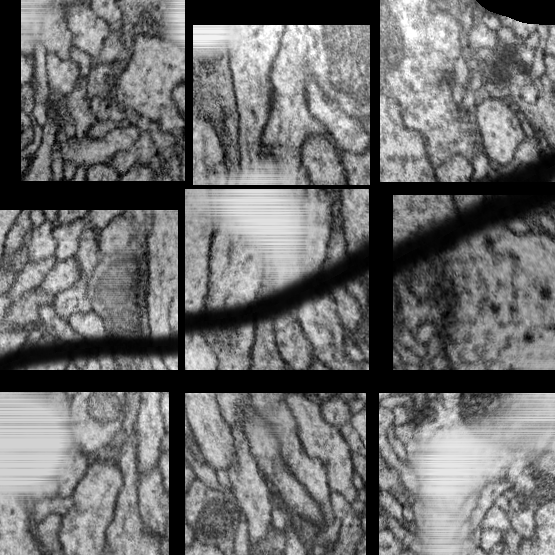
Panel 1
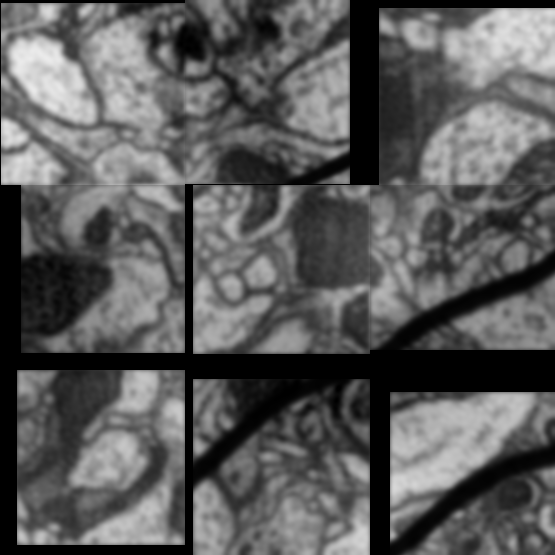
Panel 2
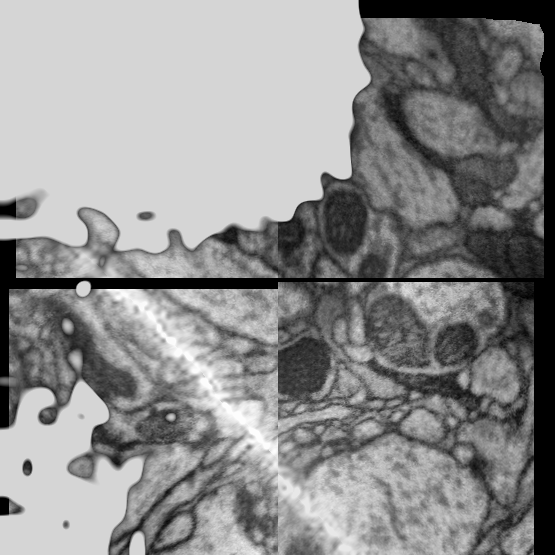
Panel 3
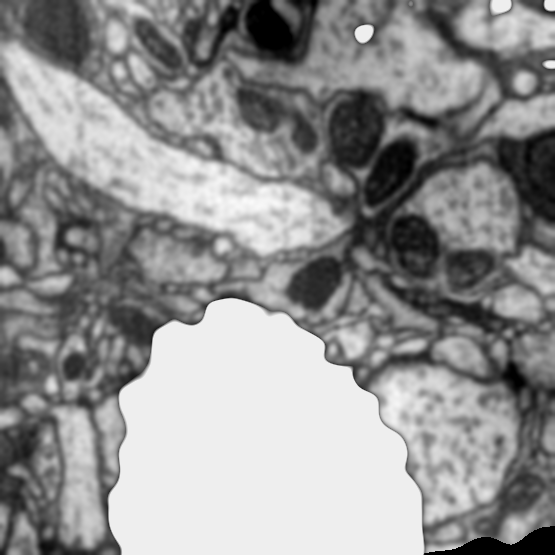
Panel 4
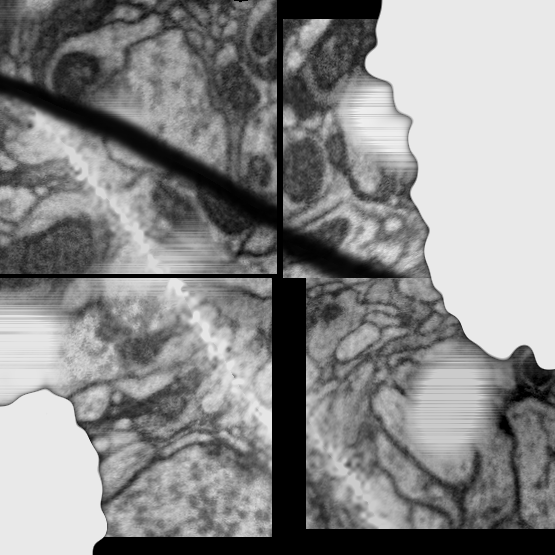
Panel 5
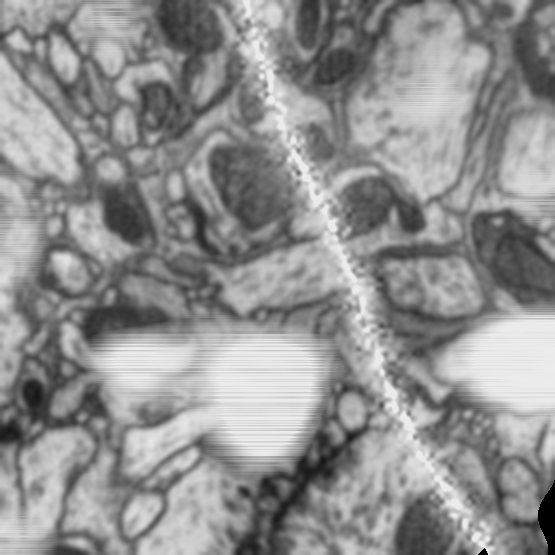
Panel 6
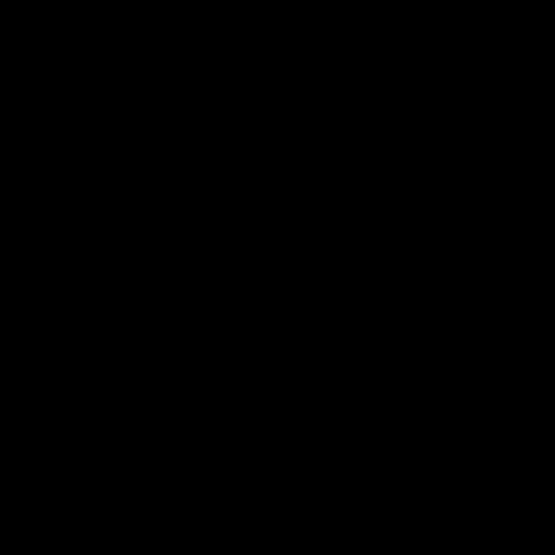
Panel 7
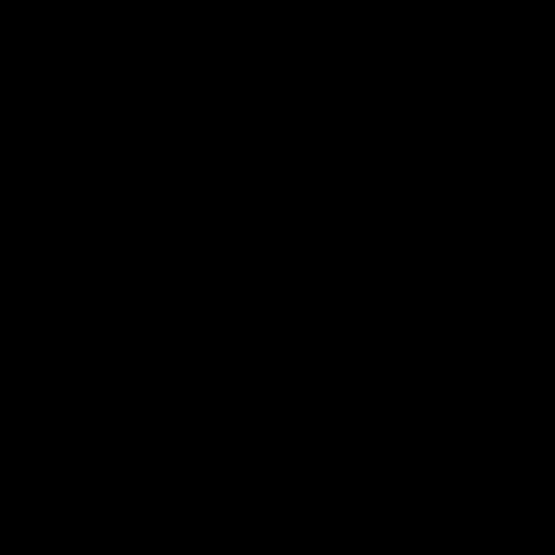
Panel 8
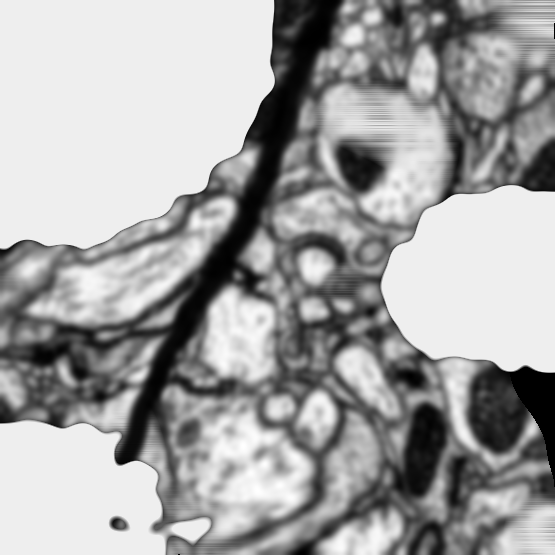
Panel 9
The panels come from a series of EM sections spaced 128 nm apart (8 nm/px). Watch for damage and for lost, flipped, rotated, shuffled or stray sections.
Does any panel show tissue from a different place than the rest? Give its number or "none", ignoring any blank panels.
1

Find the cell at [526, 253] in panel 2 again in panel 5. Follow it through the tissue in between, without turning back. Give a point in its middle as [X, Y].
[107, 476]

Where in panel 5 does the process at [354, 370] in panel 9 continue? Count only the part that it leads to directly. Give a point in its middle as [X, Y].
[537, 427]

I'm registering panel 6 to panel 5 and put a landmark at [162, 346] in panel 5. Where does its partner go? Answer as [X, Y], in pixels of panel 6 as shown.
[431, 350]

